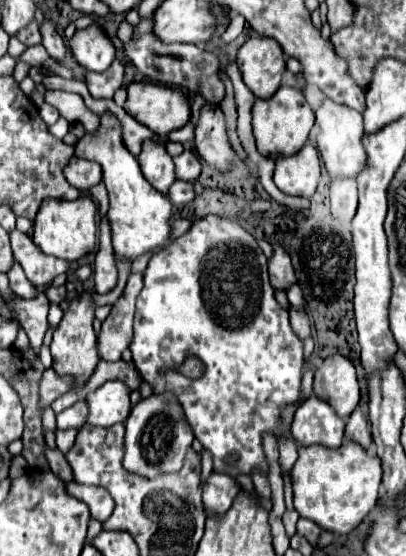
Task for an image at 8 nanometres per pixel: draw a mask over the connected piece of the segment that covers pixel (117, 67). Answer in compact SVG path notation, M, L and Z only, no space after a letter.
M114 60L106 72L86 74L88 92L92 94L92 98L112 98L114 92L122 86L122 78L124 78L124 66L118 60Z

